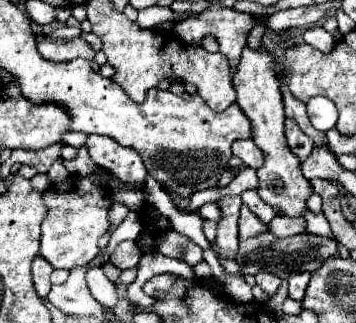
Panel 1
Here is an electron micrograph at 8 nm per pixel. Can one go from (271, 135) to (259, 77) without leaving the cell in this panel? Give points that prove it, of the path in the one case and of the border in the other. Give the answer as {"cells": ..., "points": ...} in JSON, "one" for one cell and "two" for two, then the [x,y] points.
{"cells":"one","points":[[267,106]]}

